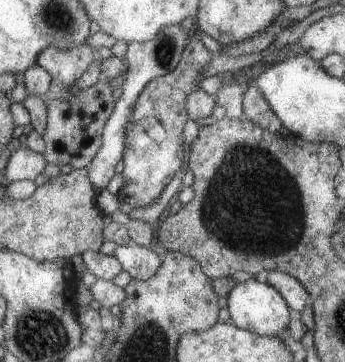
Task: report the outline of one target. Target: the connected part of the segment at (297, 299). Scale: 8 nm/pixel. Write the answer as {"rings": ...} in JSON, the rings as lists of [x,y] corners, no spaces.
{"rings":[[[268,271],[265,283],[279,291],[291,308],[295,320],[298,320],[299,312],[304,308],[304,305],[310,302],[310,295],[305,288],[294,277],[280,271]]]}

